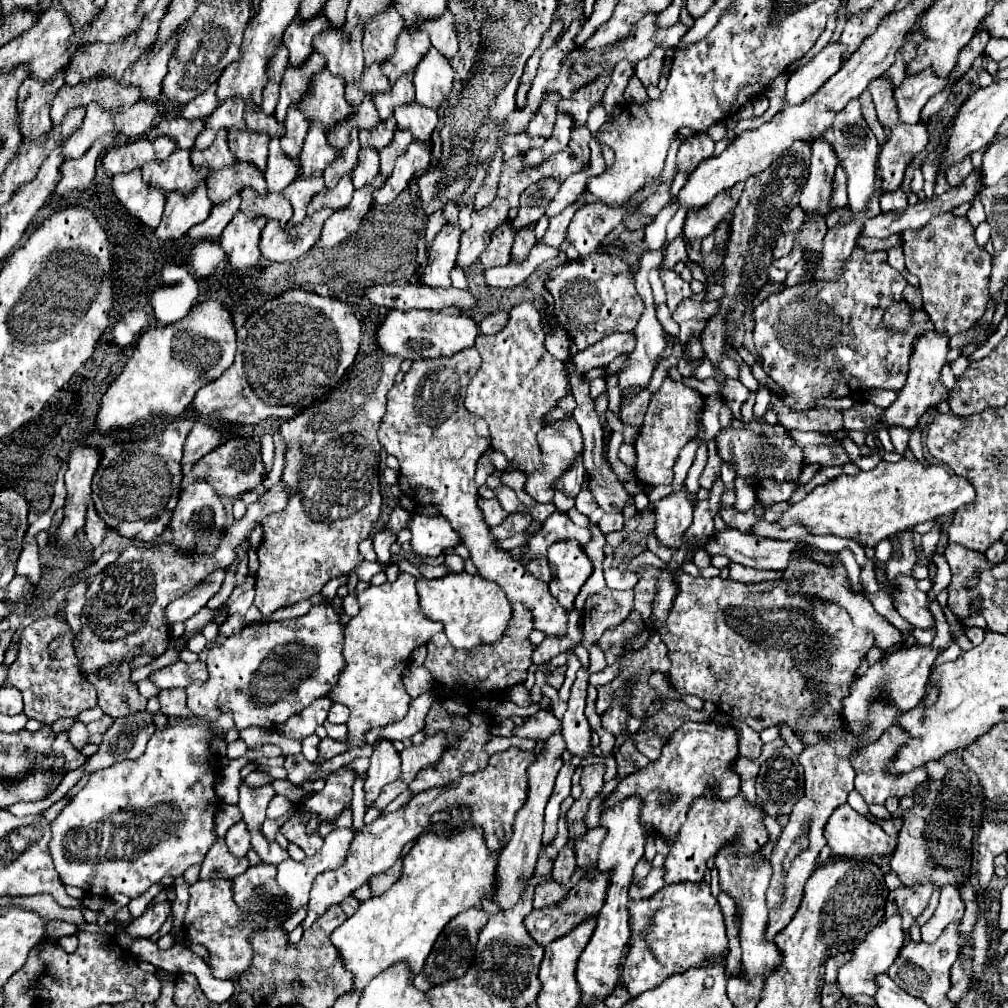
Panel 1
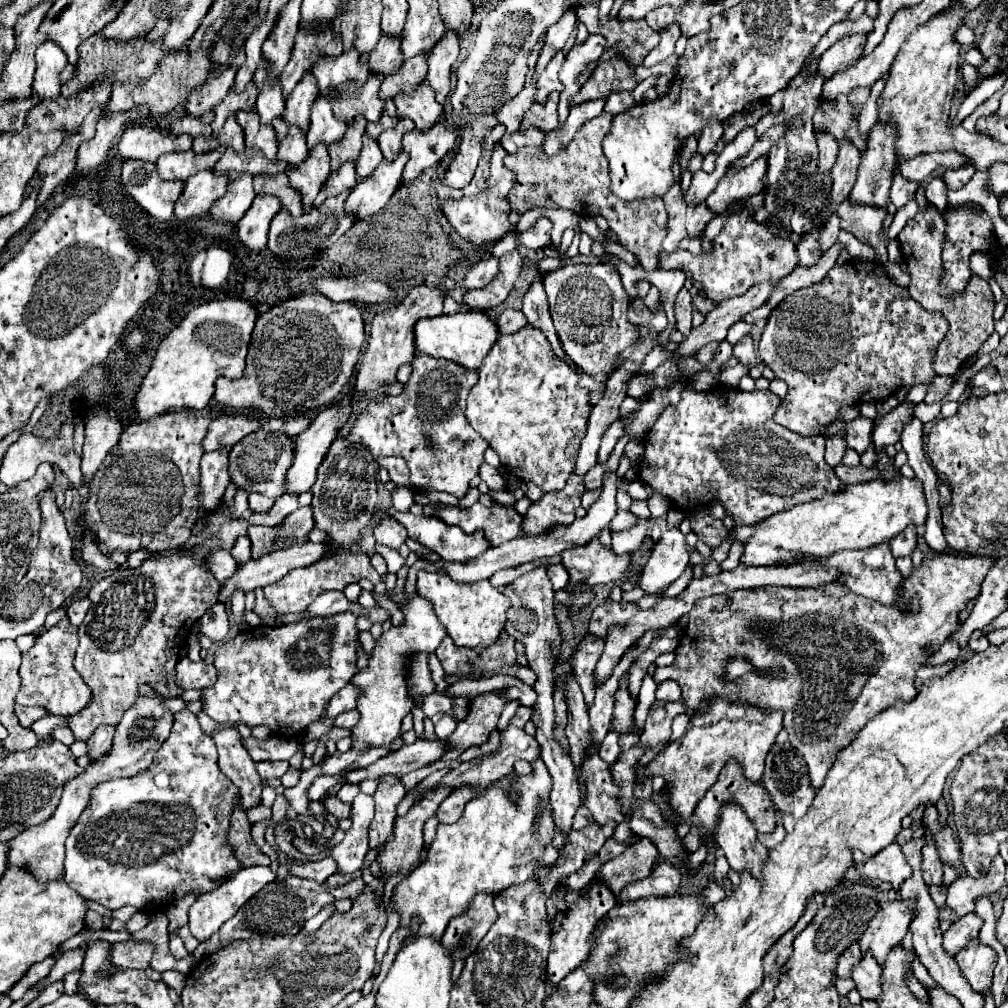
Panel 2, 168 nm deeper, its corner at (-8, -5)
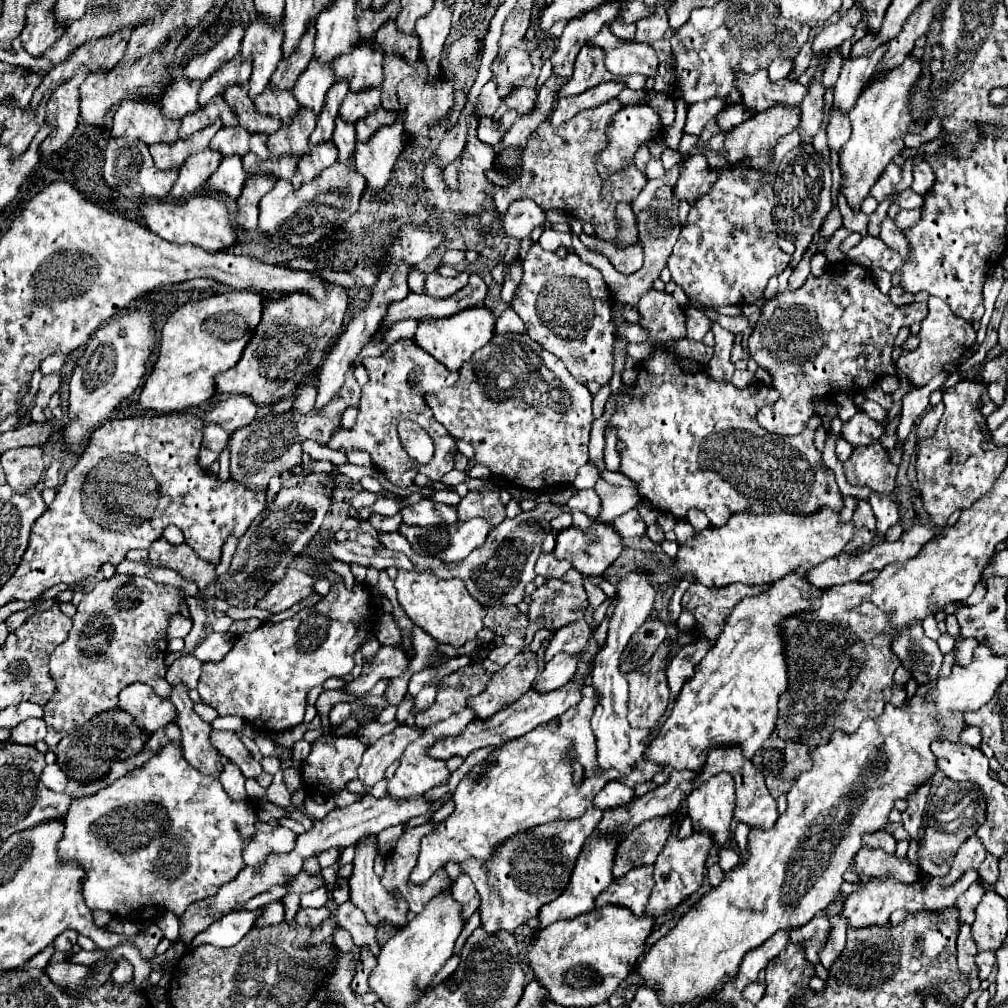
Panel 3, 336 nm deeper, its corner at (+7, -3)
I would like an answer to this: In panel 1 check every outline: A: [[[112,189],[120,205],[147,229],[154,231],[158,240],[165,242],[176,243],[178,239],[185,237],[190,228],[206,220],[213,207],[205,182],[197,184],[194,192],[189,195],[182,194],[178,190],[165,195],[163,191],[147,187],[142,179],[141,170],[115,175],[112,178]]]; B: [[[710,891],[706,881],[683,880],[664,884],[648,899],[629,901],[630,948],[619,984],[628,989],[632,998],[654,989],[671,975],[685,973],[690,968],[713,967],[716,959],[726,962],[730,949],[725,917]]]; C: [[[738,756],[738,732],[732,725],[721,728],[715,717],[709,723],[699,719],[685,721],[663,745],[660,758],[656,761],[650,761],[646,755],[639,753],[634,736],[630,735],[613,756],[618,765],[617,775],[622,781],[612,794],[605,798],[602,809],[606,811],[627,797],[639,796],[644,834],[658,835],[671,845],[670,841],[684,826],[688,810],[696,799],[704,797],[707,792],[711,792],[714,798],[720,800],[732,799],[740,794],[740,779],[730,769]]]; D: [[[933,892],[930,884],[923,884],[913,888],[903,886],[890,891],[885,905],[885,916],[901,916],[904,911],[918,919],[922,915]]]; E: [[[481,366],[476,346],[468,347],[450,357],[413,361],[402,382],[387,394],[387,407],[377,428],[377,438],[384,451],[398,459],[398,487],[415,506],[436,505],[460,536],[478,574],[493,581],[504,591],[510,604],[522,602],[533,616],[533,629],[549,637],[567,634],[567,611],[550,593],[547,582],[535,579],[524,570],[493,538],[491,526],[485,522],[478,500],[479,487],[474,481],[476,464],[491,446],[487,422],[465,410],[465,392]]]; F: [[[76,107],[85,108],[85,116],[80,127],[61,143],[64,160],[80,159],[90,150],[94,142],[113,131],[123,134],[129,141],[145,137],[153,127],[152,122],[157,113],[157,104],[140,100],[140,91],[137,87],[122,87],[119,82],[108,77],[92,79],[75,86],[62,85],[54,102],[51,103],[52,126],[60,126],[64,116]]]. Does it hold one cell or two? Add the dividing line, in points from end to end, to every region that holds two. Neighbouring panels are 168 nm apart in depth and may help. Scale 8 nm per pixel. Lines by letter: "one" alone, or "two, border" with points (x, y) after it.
A: two, border (166, 195), (160, 222), (153, 230)
B: one
C: two, border (650, 762), (636, 770), (622, 778)
D: one
E: one
F: two, border (139, 100), (118, 111), (106, 110), (95, 102), (91, 102), (84, 107)

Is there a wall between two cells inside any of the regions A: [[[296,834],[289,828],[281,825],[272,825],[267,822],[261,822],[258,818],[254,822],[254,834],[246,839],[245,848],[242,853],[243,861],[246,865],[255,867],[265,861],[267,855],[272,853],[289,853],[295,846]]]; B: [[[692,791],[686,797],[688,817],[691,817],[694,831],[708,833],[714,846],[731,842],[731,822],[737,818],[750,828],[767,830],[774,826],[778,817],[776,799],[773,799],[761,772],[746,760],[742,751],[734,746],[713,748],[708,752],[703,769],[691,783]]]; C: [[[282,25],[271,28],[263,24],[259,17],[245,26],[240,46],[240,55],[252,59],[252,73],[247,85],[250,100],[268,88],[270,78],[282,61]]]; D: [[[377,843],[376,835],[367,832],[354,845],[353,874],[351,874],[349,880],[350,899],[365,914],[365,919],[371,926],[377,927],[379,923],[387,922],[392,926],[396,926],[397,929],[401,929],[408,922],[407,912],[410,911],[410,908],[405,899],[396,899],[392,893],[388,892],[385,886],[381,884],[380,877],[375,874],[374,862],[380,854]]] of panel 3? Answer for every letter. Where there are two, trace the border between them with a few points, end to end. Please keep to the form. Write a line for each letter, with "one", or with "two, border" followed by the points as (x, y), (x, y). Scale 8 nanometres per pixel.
A: one
B: two, border (692, 789), (698, 788), (712, 775), (727, 772), (733, 781), (734, 817)
C: one
D: one

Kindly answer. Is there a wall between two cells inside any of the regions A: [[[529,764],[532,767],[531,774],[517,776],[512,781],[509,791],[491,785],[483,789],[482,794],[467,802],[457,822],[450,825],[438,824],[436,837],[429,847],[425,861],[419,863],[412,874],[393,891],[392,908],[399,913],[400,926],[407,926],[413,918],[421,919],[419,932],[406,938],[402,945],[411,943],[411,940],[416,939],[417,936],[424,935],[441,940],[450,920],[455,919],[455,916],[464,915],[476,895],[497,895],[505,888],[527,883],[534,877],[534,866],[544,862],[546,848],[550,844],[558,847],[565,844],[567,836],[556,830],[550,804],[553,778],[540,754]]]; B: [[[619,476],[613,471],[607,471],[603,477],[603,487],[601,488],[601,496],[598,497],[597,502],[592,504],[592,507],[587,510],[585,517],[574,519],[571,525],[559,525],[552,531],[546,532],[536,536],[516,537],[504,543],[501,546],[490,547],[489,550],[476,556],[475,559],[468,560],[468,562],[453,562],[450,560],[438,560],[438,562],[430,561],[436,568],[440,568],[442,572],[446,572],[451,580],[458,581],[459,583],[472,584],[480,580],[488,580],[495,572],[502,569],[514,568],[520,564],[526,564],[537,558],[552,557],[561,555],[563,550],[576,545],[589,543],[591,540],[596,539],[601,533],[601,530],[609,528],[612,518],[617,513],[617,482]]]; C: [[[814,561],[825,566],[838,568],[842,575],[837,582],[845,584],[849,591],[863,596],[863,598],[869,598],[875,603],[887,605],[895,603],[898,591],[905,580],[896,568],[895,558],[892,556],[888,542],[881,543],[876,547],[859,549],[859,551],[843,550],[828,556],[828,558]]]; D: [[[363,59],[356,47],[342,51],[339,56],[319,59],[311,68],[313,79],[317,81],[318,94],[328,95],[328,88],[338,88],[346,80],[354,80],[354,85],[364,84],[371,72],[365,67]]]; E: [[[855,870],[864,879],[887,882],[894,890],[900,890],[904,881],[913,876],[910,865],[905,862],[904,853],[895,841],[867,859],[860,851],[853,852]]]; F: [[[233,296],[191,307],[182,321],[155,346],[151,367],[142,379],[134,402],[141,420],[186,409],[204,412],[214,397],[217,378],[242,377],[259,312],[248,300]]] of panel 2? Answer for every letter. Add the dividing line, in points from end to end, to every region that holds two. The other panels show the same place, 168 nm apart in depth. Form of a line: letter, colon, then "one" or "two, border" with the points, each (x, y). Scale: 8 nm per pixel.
A: one
B: one
C: one
D: one
E: one
F: one

